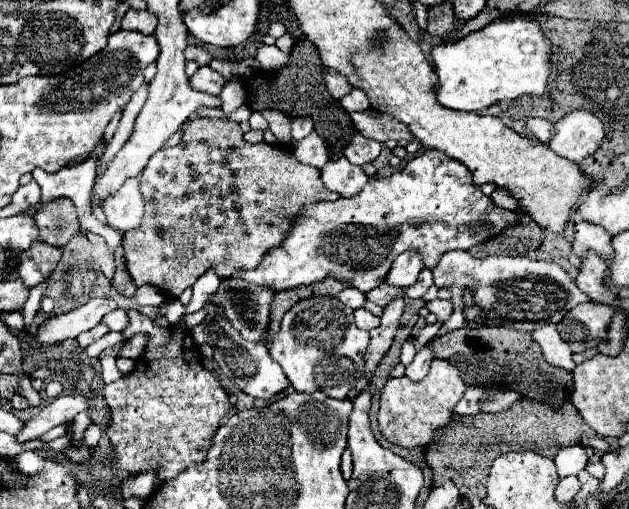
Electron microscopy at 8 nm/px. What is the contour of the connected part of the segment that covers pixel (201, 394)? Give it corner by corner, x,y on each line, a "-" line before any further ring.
129,310
129,326
123,334
145,332
149,344
137,360
137,370
117,382
105,384
103,396
111,408
107,436
115,448
113,484
125,476
157,468
161,480
175,478
191,464
205,460
219,420
229,412
229,396
213,372
201,370
201,354
187,330
157,328
151,318

